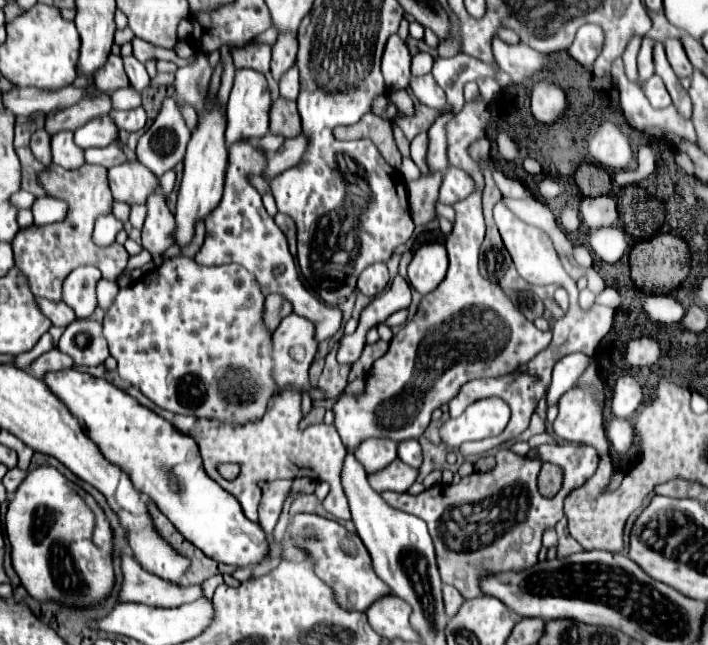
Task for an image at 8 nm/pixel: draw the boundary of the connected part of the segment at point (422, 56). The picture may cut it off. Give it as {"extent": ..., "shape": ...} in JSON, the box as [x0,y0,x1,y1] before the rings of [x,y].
{"extent":[410,53,432,79],"shape":[[[418,53],[412,57],[412,69],[410,69],[410,77],[416,79],[416,77],[422,77],[422,75],[428,75],[432,71],[432,55],[428,53]]]}

